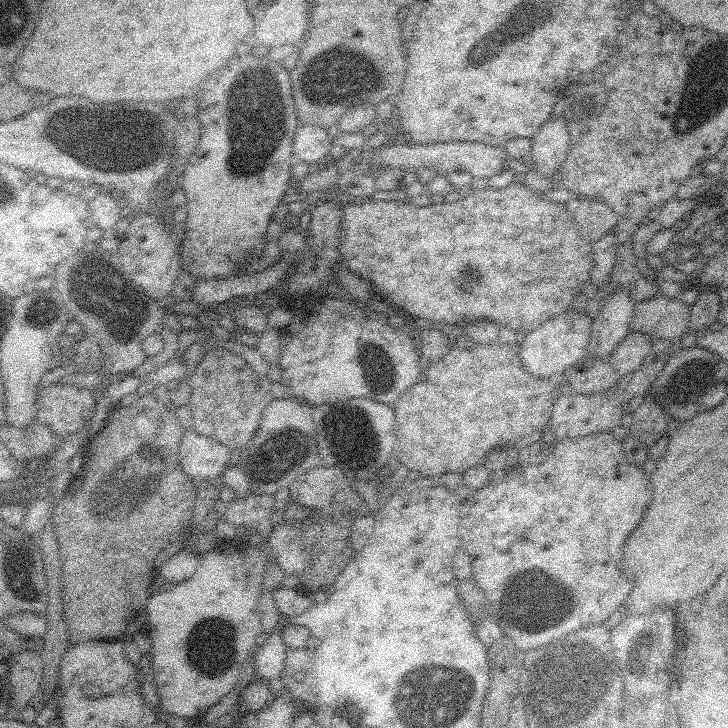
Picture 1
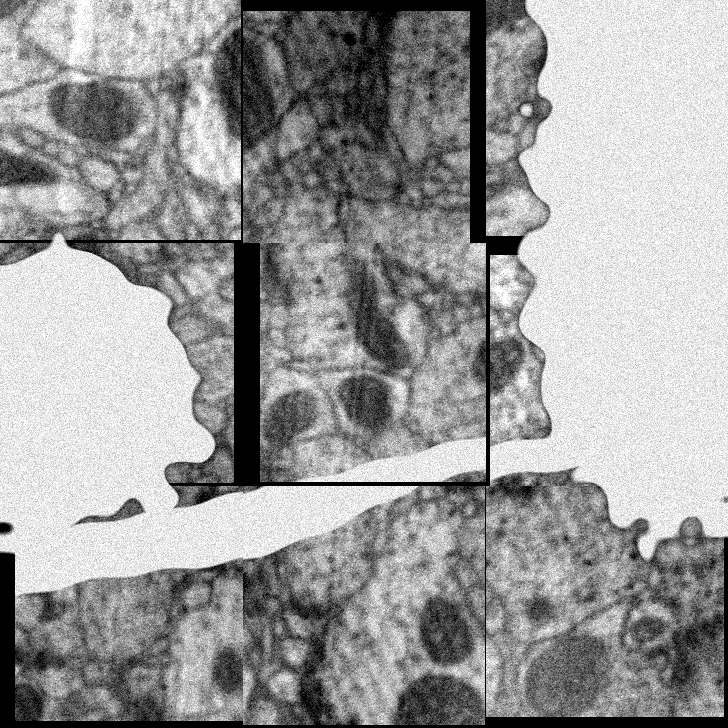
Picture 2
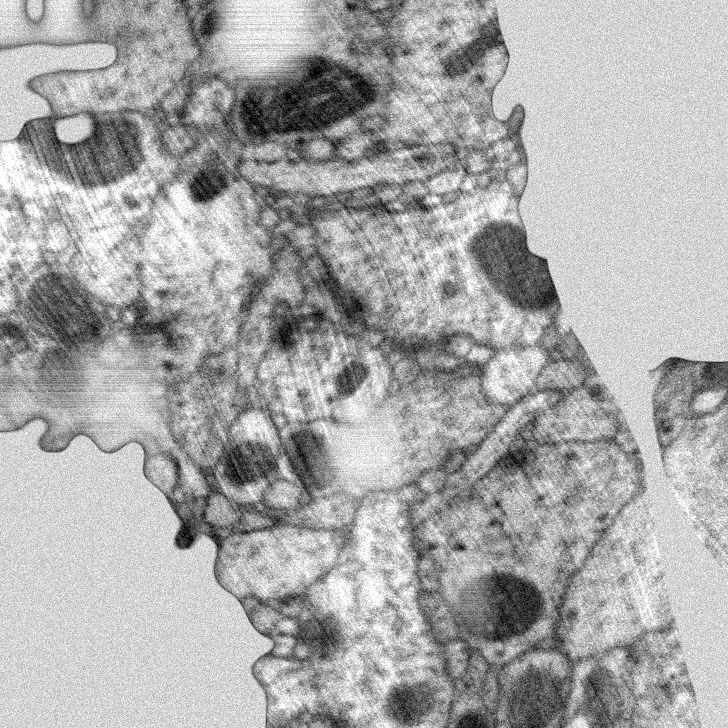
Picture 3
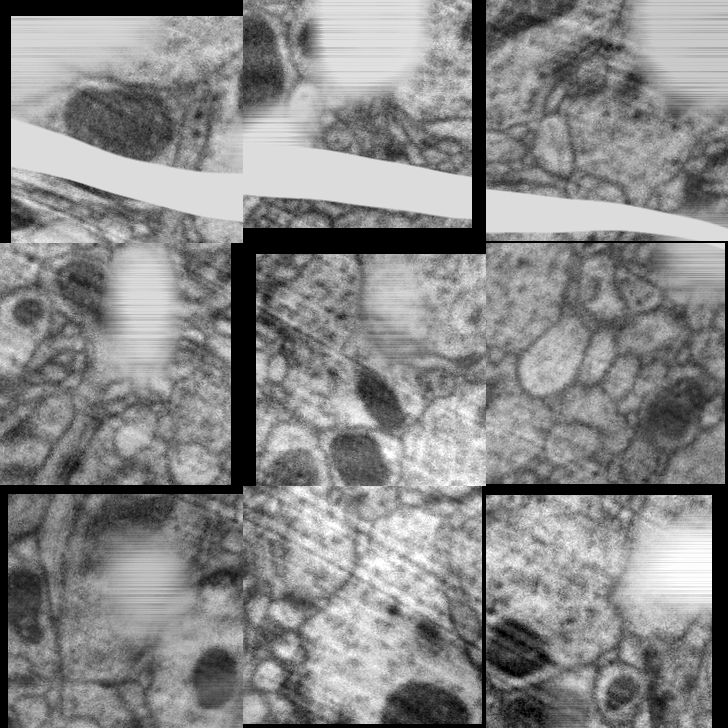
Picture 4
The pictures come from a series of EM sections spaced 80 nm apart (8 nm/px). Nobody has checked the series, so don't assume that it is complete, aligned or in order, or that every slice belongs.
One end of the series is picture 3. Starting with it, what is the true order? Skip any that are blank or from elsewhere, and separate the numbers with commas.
3, 1, 4, 2

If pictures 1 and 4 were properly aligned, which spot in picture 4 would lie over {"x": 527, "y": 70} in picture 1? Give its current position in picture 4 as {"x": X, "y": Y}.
{"x": 529, "y": 58}

